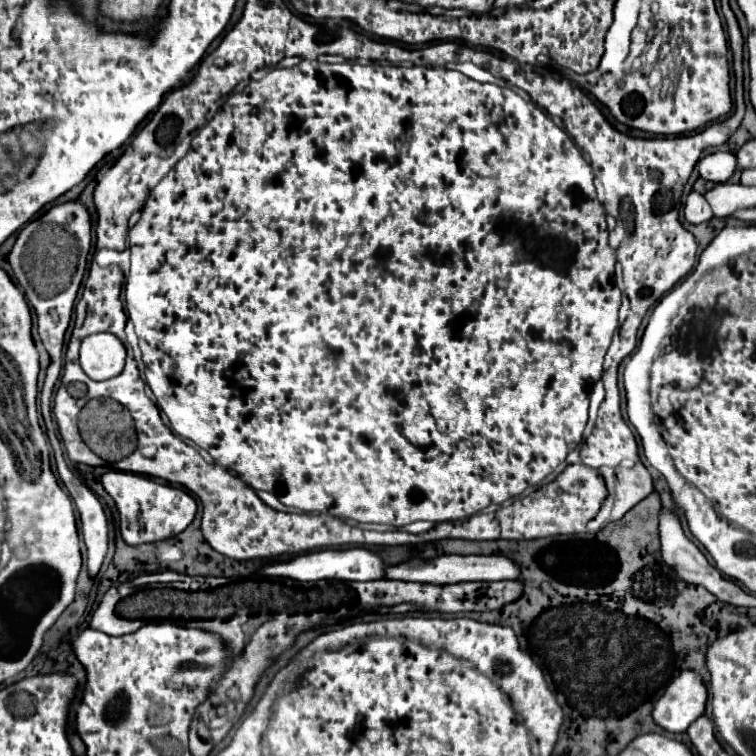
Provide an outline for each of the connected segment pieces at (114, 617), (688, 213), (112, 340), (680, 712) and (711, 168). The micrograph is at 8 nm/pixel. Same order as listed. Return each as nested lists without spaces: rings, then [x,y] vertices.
[[[112,587],[108,589],[98,609],[94,611],[90,627],[98,631],[138,631],[144,625],[144,621],[128,621],[124,617],[118,617],[116,605],[118,605],[118,589]]]
[[[692,191],[688,195],[688,199],[686,199],[686,205],[684,205],[684,217],[686,217],[688,223],[698,225],[702,221],[712,219],[712,209],[710,209],[710,205],[706,203],[706,199],[700,193]]]
[[[96,333],[82,339],[80,365],[84,373],[94,381],[106,381],[116,377],[124,369],[126,347],[110,333]]]
[[[694,669],[682,671],[656,701],[652,717],[662,729],[684,733],[688,725],[704,713],[706,701],[708,687],[702,677]]]
[[[712,153],[712,155],[706,155],[698,163],[700,177],[714,181],[714,183],[726,183],[734,175],[736,167],[738,163],[736,163],[734,153]]]

